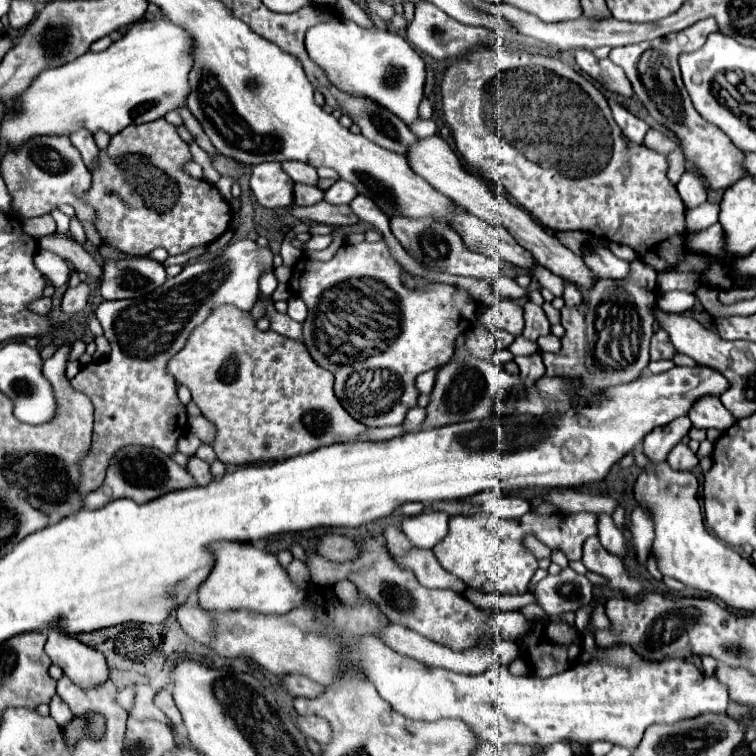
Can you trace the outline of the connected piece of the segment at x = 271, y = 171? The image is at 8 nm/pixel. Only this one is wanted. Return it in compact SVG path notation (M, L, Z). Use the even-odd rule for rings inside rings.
M280 162L252 166L250 188L256 200L266 208L286 208L294 202L294 182L286 176Z

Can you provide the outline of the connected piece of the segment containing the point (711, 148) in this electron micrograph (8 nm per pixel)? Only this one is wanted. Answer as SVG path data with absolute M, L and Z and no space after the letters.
M704 18L704 20L684 28L682 32L672 32L668 36L640 42L634 46L612 48L610 60L624 70L624 74L628 76L628 80L634 88L634 94L638 96L642 106L648 110L648 114L676 136L678 144L682 146L682 152L686 156L686 162L690 162L698 170L698 174L706 180L708 188L724 190L724 188L732 186L736 180L750 176L748 172L744 172L744 152L740 152L728 140L728 136L724 136L724 132L720 132L714 124L706 122L696 112L696 108L692 106L690 96L684 88L684 82L680 78L680 68L678 68L678 56L682 52L698 50L706 42L706 36L714 30L718 30L716 20Z

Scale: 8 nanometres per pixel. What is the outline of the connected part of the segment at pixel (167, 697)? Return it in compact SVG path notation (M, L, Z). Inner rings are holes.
M160 690L160 692L156 694L154 704L170 718L170 722L172 722L178 730L182 728L182 716L180 716L180 710L178 710L178 706L176 706L176 702L172 700L172 694L170 694L168 690Z

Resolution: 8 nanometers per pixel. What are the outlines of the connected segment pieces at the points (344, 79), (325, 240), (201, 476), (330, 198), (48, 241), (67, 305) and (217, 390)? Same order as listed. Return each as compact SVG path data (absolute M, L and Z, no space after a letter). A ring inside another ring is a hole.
M334 14L330 20L324 20L312 28L308 28L304 42L306 42L308 56L324 70L324 74L336 88L340 88L350 95L361 95L382 104L386 110L396 114L408 126L420 118L418 106L424 98L424 80L426 80L424 62L402 36L392 34L382 28L362 28L356 22L346 20L340 14Z
M328 234L328 236L312 236L312 238L304 244L304 248L306 248L306 250L324 250L324 248L328 248L328 246L332 244L332 240L334 240L332 234Z
M192 456L190 460L188 460L188 466L186 466L186 470L196 478L196 482L198 482L198 486L202 486L202 484L208 484L208 482L212 482L212 474L210 474L210 464L206 464L206 462L202 462L200 458L196 458L196 456Z
M338 180L324 192L324 200L330 204L350 204L358 196L356 186L346 180Z
M52 234L52 236L44 236L38 240L40 248L50 250L54 254L58 254L60 258L64 258L66 262L70 262L76 270L92 274L92 276L100 276L100 264L70 236L66 234Z
M80 282L76 288L68 288L62 298L62 312L68 312L68 314L80 312L86 306L88 294L90 294L90 288L84 282Z
M220 306L204 324L196 326L186 346L168 362L168 372L178 384L186 384L200 412L216 426L212 448L224 464L256 464L280 462L302 452L312 452L334 442L354 442L366 432L336 400L332 392L334 376L320 368L302 342L280 336L278 332L260 332L248 312L232 306Z

